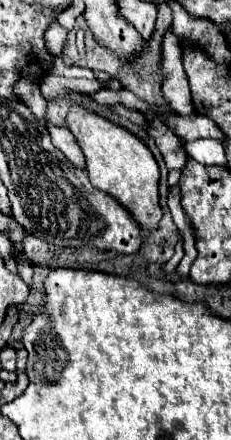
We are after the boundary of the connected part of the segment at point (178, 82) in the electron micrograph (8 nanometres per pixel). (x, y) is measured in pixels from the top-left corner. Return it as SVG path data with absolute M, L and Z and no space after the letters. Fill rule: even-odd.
M167 32L163 42L163 70L165 70L163 96L165 100L169 100L169 106L175 108L179 116L189 116L193 114L193 102L181 56L183 50L179 48L177 36L173 32Z

